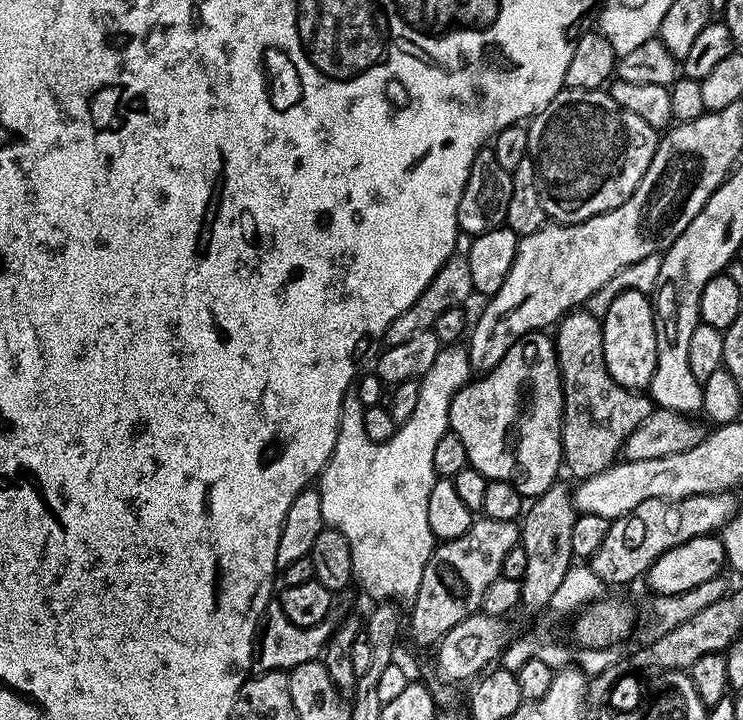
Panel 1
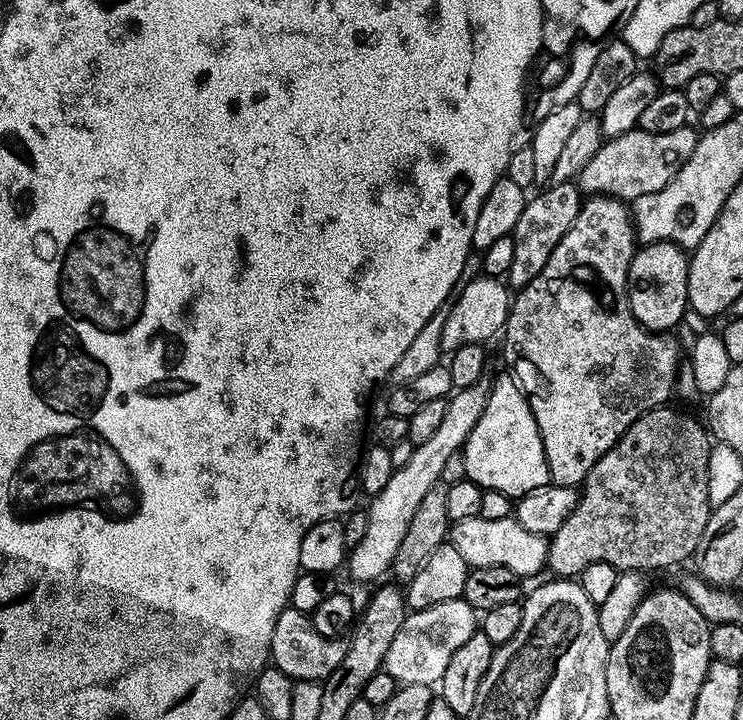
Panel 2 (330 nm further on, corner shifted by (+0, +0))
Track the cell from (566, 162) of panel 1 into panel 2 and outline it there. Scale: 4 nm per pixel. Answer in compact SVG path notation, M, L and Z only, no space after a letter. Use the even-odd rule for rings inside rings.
M685 126L666 134L633 130L605 139L598 154L594 154L594 158L590 158L580 172L578 187L581 193L614 196L618 200L631 202L642 194L654 194L654 190L662 190L662 186L666 186L666 182L678 174L690 154L694 154L698 132L693 128Z

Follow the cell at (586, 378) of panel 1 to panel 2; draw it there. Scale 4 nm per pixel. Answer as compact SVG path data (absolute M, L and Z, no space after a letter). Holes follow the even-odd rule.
M592 194L581 203L578 210L578 218L574 218L574 226L566 230L566 238L558 242L554 252L550 254L549 261L543 266L542 272L525 288L517 291L511 297L508 310L508 321L504 323L502 341L504 340L504 360L512 364L511 375L516 377L525 396L528 397L528 405L534 414L534 422L538 426L538 434L542 438L542 446L546 454L546 466L548 467L548 479L558 486L570 486L576 488L583 485L584 479L590 474L594 462L606 454L622 438L624 431L642 414L646 414L652 408L658 408L669 403L674 396L674 389L678 379L676 371L682 368L682 348L680 344L668 332L653 332L650 328L643 328L634 318L628 301L628 267L632 257L638 251L636 230L632 222L632 213L625 201L618 200L614 196L602 196Z

